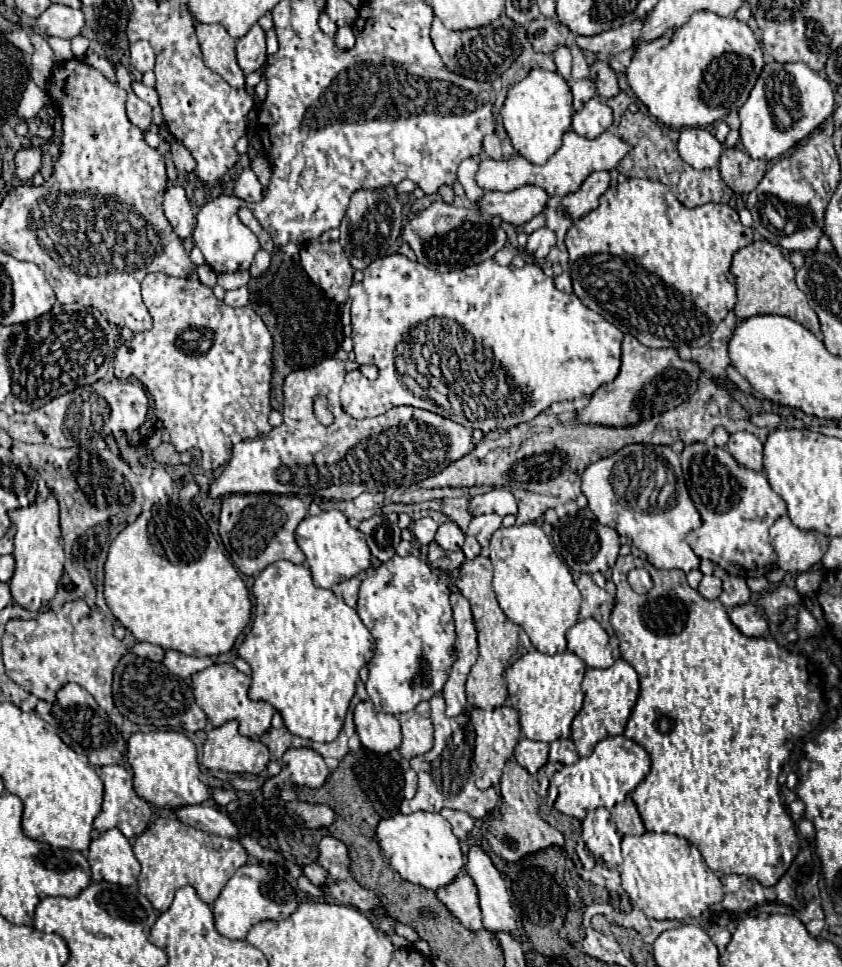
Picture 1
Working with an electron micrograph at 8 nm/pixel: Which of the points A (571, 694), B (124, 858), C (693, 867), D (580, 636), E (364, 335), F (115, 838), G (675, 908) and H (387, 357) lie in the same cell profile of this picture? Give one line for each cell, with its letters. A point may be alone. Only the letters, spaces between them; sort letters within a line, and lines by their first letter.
A
B F
C G
D
E H

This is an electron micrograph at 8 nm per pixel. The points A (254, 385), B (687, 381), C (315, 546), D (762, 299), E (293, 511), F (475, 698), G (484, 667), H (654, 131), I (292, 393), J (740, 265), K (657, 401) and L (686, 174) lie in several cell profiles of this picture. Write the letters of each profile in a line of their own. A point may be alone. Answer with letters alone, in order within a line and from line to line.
A
B K
C
D J
E
F G
H L
I

